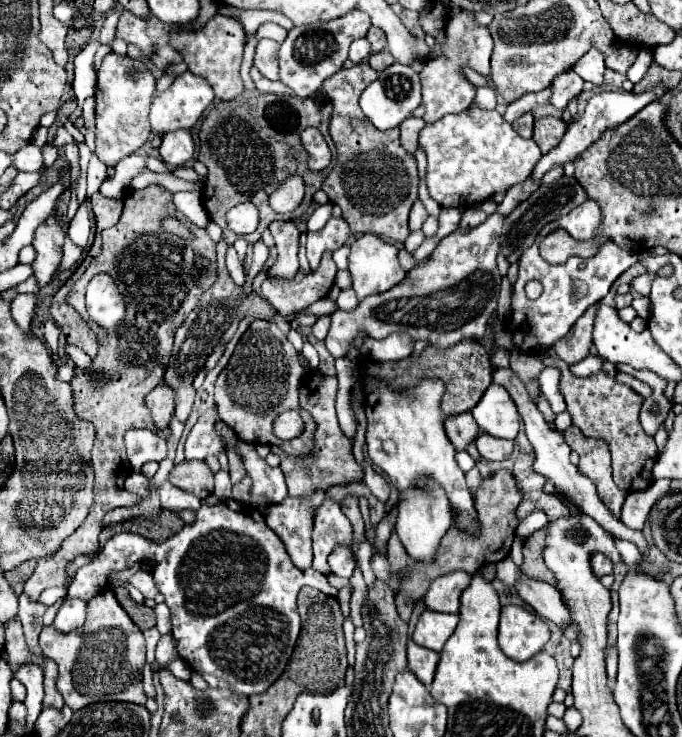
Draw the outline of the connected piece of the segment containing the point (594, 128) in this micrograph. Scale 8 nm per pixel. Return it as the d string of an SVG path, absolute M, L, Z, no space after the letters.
M658 84L658 88L650 88L650 90L640 92L640 94L636 94L636 92L598 92L598 94L594 94L594 96L588 100L588 106L586 106L584 114L582 114L580 118L576 118L574 122L568 124L566 134L562 136L560 144L540 158L540 162L536 164L536 168L534 168L534 172L532 172L530 176L538 180L538 178L542 178L554 164L566 164L566 162L576 160L576 156L578 156L580 152L584 152L594 140L598 140L598 136L600 136L606 128L614 128L614 126L626 122L630 116L634 116L636 112L640 112L646 104L658 100L658 98L664 96L664 94L666 94L666 88L662 88L662 84Z

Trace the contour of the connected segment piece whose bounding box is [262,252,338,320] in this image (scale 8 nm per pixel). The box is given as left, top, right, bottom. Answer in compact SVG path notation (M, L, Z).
M324 252L316 270L298 270L292 280L266 276L266 280L262 282L262 296L272 304L272 308L280 316L292 320L294 314L306 310L310 304L330 292L330 288L334 286L336 272L338 268L332 260L332 254Z

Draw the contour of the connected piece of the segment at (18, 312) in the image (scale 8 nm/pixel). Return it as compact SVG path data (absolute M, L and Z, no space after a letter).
M20 294L20 296L16 296L14 302L12 302L12 316L14 316L14 320L18 322L18 326L20 326L24 332L28 332L30 326L32 326L30 318L32 318L32 310L34 310L36 298L38 298L38 296Z

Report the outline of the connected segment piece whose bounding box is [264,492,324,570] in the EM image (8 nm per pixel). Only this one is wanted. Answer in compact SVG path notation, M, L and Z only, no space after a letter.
M324 492L312 496L288 496L280 506L268 506L264 512L266 524L280 536L292 564L300 570L312 566L312 518L314 508L324 500Z

